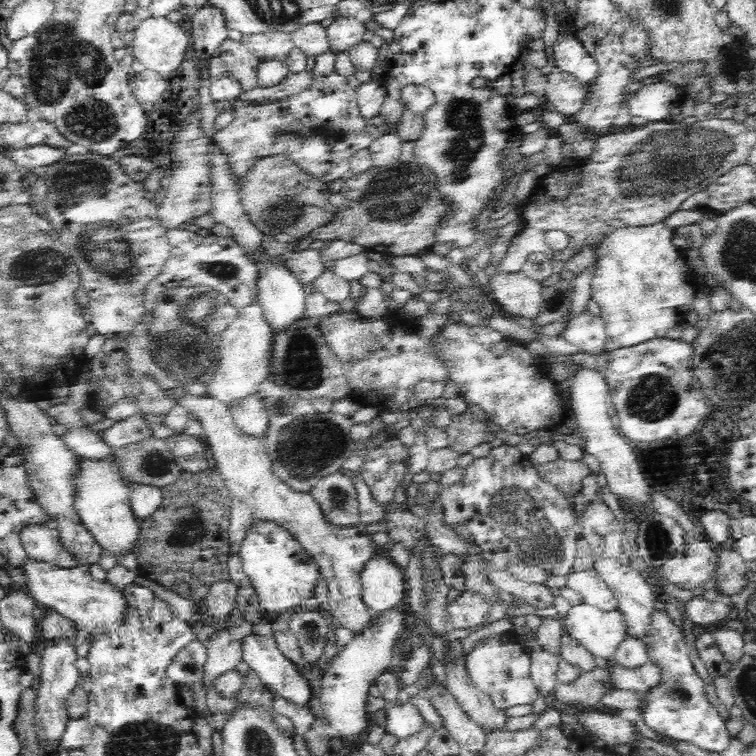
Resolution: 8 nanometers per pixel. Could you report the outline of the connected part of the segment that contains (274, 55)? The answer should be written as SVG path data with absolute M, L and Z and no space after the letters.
M280 30L243 35L240 41L262 61L284 61L288 53L295 47L291 33Z

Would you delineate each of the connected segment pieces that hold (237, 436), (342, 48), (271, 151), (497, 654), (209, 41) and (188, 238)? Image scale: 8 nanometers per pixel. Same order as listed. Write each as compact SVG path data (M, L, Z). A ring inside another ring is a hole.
M186 394L175 401L184 406L188 413L195 415L197 420L203 425L203 440L208 445L208 448L213 450L213 457L219 468L218 473L225 480L231 492L233 504L231 506L231 521L228 527L228 540L231 552L233 554L240 552L246 530L249 528L249 520L253 517L266 518L271 519L272 522L278 522L280 526L283 526L295 535L298 543L306 549L306 553L320 567L322 577L326 579L326 584L328 585L328 600L324 604L324 608L330 614L331 619L342 624L344 628L348 628L353 636L362 636L364 630L370 628L370 624L372 624L375 617L375 614L364 603L362 595L362 570L364 570L366 563L370 562L375 555L373 540L366 530L367 525L362 522L354 526L336 526L332 524L310 493L294 490L278 480L272 472L272 459L268 456L263 438L256 438L250 434L245 435L234 424L232 413L225 400L221 401L210 396Z
M335 15L334 21L327 27L330 51L336 54L347 52L348 49L363 41L366 31L364 23L360 23L355 18Z
M335 71L330 76L326 76L326 82L320 82L318 86L313 81L310 87L299 94L289 95L280 101L270 102L264 106L247 106L238 99L231 102L234 121L224 130L214 134L213 143L227 158L228 172L232 173L232 180L235 180L236 191L239 192L243 188L243 178L250 174L258 160L278 156L287 157L304 170L304 173L328 184L336 178L348 176L352 156L366 149L373 142L366 133L367 122L360 116L355 90L356 88L352 88L343 75Z
M515 631L484 638L478 645L473 645L471 653L464 658L469 680L478 690L492 698L499 711L535 702L538 690L531 677L531 656L524 651L524 645Z
M207 4L199 8L191 17L194 53L198 58L211 59L218 47L227 39L227 28L220 9Z
M180 228L168 229L166 233L172 254L169 253L168 262L162 267L162 274L148 282L148 286L144 288L146 292L143 305L148 310L152 310L152 306L156 304L158 292L162 292L162 288L168 290L168 286L210 286L214 291L226 296L236 308L248 306L256 299L259 266L234 239ZM170 232L174 232L174 236Z

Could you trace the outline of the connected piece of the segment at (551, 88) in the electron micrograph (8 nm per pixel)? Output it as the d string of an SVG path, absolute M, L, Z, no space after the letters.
M568 72L548 74L548 87L544 101L556 107L556 112L568 120L580 114L586 102L587 90Z

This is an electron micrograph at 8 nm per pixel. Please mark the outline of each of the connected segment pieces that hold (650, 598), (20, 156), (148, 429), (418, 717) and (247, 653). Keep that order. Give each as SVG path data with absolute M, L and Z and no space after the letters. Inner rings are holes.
M596 557L593 570L599 574L618 600L620 612L623 614L625 624L628 625L627 634L641 639L646 634L646 627L649 626L649 616L655 610L655 583L650 581L643 572L639 573L629 566L622 566L618 559Z
M45 144L22 149L10 149L10 147L1 148L3 148L3 154L5 154L5 156L8 156L19 167L27 170L38 168L38 166L54 164L68 155L65 150L61 150L60 148L51 148Z
M140 413L130 415L124 420L114 423L111 427L98 431L102 441L104 441L111 448L120 448L128 446L128 444L134 444L142 438L148 438L153 436L152 425L146 423Z
M406 702L402 706L391 707L386 710L386 713L387 720L384 730L388 734L392 734L398 741L415 735L424 725L425 718L410 702Z
M250 635L246 637L243 651L243 661L259 674L262 683L264 686L268 686L269 691L279 694L288 702L296 704L297 707L310 708L310 698L314 694L314 691L311 690L311 682L301 673L301 667L298 667L295 662L282 654L272 635Z

